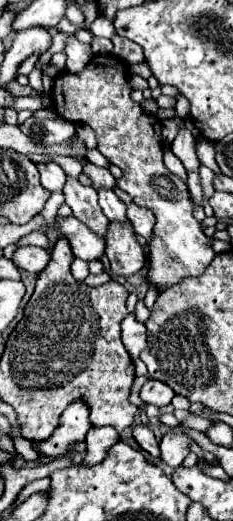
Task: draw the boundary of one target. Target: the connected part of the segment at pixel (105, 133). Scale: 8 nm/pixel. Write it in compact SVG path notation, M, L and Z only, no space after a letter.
M94 56L80 74L60 72L54 78L52 104L54 110L68 122L88 124L98 140L98 150L122 170L116 186L128 192L134 204L150 208L156 216L154 238L150 242L150 272L148 280L164 290L184 276L200 276L214 258L210 238L202 232L200 222L192 216L192 204L186 184L174 176L162 162L162 122L140 110L130 98L130 86L124 64L112 56Z

